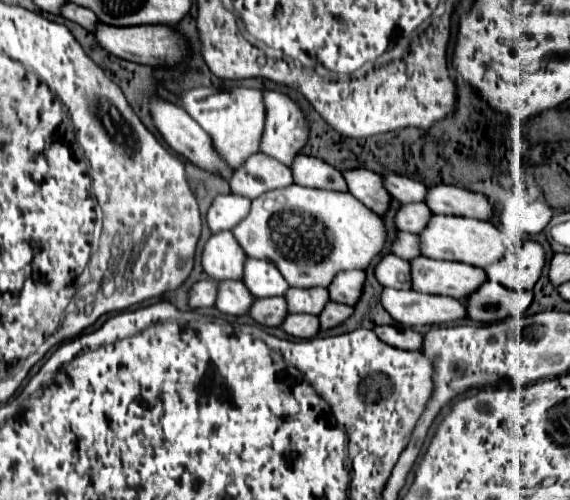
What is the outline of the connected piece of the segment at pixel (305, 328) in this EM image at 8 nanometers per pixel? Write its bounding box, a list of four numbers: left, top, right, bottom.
[281,315,319,339]

